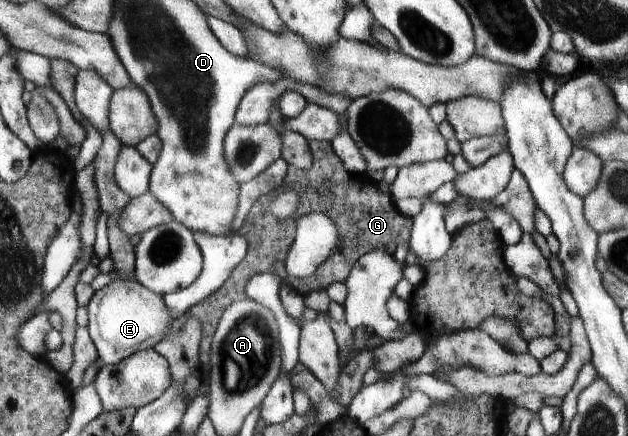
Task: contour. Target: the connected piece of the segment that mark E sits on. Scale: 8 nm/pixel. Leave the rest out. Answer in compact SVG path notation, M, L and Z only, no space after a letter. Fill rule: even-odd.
M115 279L103 289L95 291L88 329L91 331L98 359L104 364L119 364L137 351L156 348L157 343L171 332L173 321L167 313L164 297L151 293L136 280Z

